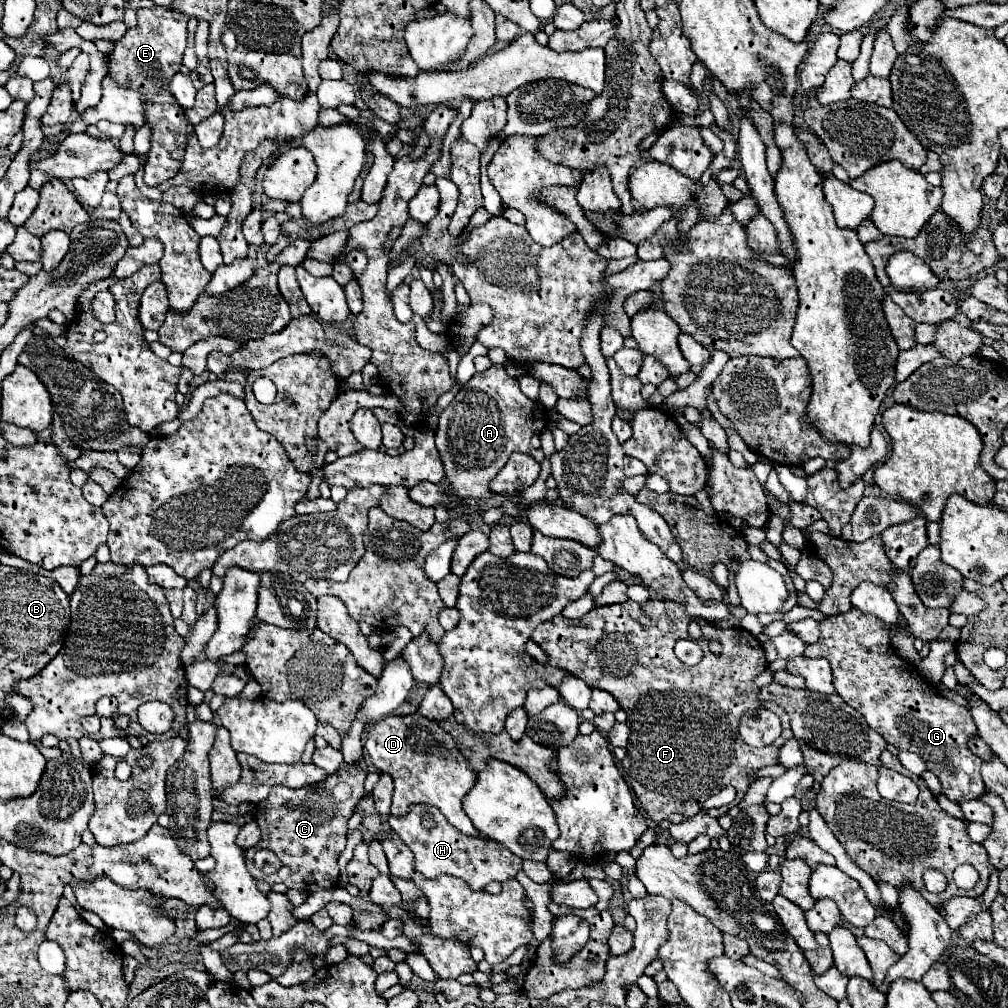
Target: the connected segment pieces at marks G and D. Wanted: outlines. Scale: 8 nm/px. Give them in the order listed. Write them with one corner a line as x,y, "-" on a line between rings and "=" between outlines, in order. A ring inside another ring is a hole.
848,610
846,614
830,616
820,622
820,638
816,644
808,644
802,656
820,656
830,662
832,676
834,676
834,688
840,694
840,698
856,708
880,736
888,744
894,744
898,750
916,752
922,756
926,768
934,772
942,784
942,794
952,802
966,802
980,798
986,788
980,776
982,760
976,758
970,748
966,746
968,738
976,736
974,720
970,718
970,712
964,706
958,706
956,702
940,696
934,688
928,688
928,682
916,674
916,666
906,662
898,656
898,652
890,646
890,628
884,626
884,622
878,622
872,614
862,614
862,610
=
416,712
410,716
390,716
382,722
374,722
366,734
364,748
372,764
380,772
386,772
394,778
392,816
406,812
414,802
424,802
436,806
460,832
478,836
478,830
472,826
462,808
462,798
474,786
476,774
468,768
466,758
458,752
454,738
434,720
428,720

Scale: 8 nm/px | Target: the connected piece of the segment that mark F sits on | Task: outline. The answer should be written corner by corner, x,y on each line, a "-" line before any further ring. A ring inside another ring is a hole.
626,600
622,604
594,608
590,622
582,626
558,614
536,626
530,636
546,652
552,666
568,670
590,688
610,692
628,714
630,738
622,768
632,792
654,824
662,820
680,824
692,818
692,814
704,810
702,804
708,796
732,784
738,792
736,802
708,812
708,816
726,814
744,798
750,774
762,766
778,764
780,746
792,738
788,714
778,704
764,704
756,698
754,676
768,666
764,648
756,636
744,628
720,630
704,622
700,638
704,650
712,638
720,640
724,650
720,656
706,652
696,666
686,666
676,658
674,644
680,638
688,638
688,622
690,618
680,604
662,600
638,604
-
762,704
780,716
784,730
774,744
750,748
738,734
738,722
744,712

